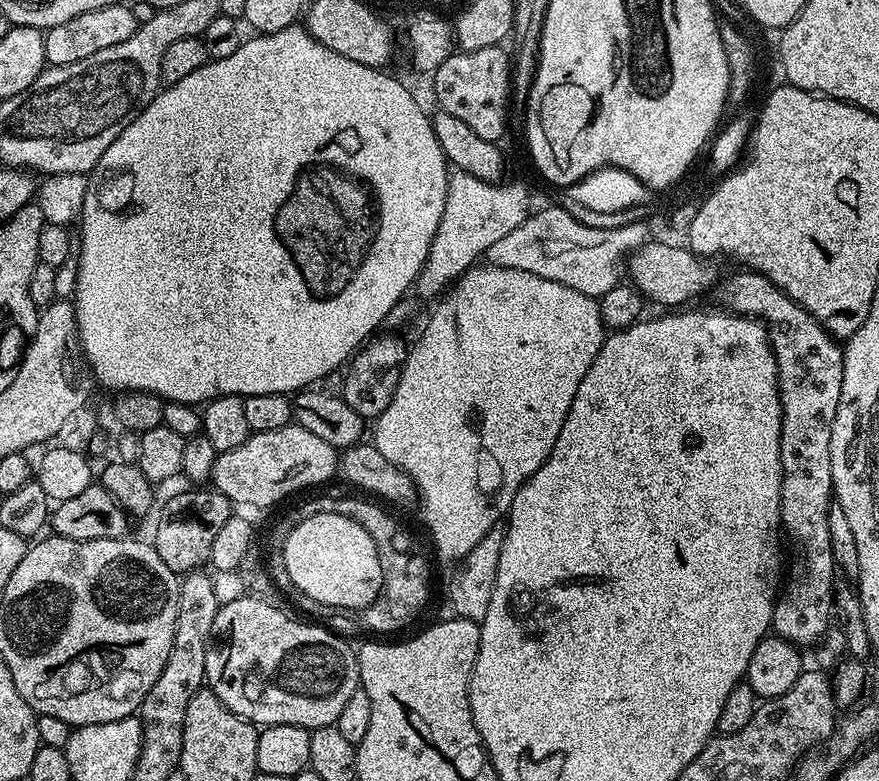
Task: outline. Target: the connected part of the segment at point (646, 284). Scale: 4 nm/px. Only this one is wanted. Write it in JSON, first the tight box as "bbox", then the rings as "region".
{"bbox":[626,244,722,310],"region":[[[644,244],[632,253],[626,261],[626,272],[632,287],[640,291],[645,301],[665,304],[665,309],[676,310],[687,300],[700,296],[704,291],[715,289],[721,279],[722,272],[715,268],[711,259],[697,256],[691,248],[676,244]]]}

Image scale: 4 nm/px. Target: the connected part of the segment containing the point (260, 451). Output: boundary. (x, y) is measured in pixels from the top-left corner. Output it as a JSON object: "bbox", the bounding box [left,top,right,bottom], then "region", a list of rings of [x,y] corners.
{"bbox":[210,422,338,508],"region":[[[295,422],[282,426],[282,430],[269,432],[253,432],[242,446],[234,450],[226,450],[217,455],[210,477],[210,484],[215,491],[221,492],[224,497],[232,501],[233,505],[245,504],[248,508],[268,508],[279,500],[287,498],[291,492],[299,488],[312,488],[315,484],[324,484],[338,472],[338,452],[330,446],[330,442],[322,442],[322,438],[310,434],[300,424]]]}

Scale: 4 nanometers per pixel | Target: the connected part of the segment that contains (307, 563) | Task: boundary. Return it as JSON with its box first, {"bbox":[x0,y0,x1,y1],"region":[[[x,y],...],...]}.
{"bbox":[282,514,384,610],"region":[[[314,514],[290,530],[282,549],[286,574],[302,594],[345,610],[369,608],[384,588],[384,567],[376,540],[342,514]]]}

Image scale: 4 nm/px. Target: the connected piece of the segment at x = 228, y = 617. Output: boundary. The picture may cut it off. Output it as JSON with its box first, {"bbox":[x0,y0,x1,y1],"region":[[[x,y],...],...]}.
{"bbox":[204,594,360,730],"region":[[[246,594],[234,602],[221,604],[212,623],[212,639],[206,650],[204,679],[207,691],[213,692],[234,714],[257,726],[289,724],[311,730],[335,725],[350,694],[360,688],[357,649],[351,648],[345,637],[329,632],[319,623],[305,622],[295,615],[287,616],[272,602],[268,598]]]}

